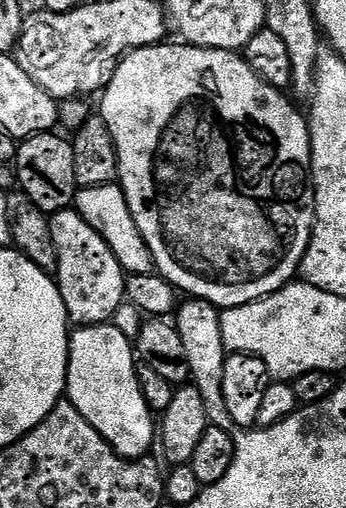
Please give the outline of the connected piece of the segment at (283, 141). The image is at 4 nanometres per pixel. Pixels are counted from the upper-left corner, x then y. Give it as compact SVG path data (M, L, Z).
M162 43L134 49L132 53L128 53L117 62L113 77L100 94L99 116L105 120L113 136L117 148L119 184L127 195L135 227L139 227L151 251L156 272L172 283L174 289L182 294L189 293L185 295L190 298L208 301L221 311L234 309L270 297L272 293L290 284L298 276L317 215L313 194L313 148L309 138L309 122L306 114L302 110L300 113L292 105L294 102L282 90L271 87L263 79L259 79L255 71L251 71L251 67L240 52L200 49L184 43L169 44Z

